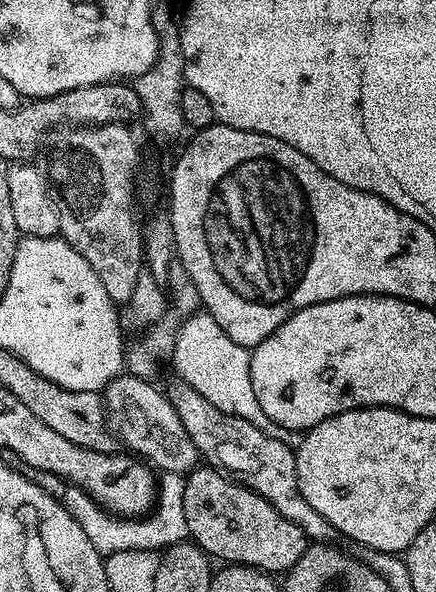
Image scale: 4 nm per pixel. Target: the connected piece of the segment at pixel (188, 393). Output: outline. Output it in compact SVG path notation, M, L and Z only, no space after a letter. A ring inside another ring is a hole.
M176 384L170 390L170 397L178 412L178 420L182 420L182 428L190 432L190 440L194 440L201 459L209 467L219 468L235 476L241 486L250 487L258 496L274 504L274 508L278 508L278 512L282 512L290 524L298 524L304 537L313 543L328 544L333 541L332 537L337 537L337 530L330 524L330 520L306 504L306 496L302 496L298 488L296 451L291 445L288 447L282 439L268 434L272 432L265 428L254 428L250 420L242 420L214 408L206 396L194 392L194 388L189 386Z

